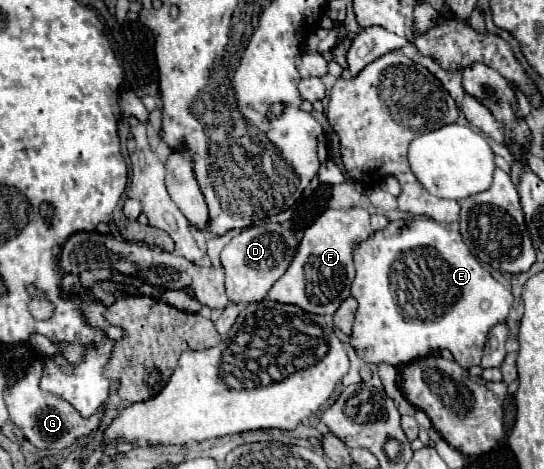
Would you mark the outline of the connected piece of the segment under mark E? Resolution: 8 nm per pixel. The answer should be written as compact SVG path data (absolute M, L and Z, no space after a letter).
M413 215L421 216L414 217L414 219L404 219L404 221L390 221L384 229L376 231L372 237L368 237L364 243L360 243L354 251L354 265L356 265L356 279L352 285L352 297L358 301L358 311L356 311L356 321L354 321L354 329L350 335L350 345L356 349L358 357L364 359L366 363L392 363L394 367L398 365L406 365L410 361L414 361L414 357L424 357L428 355L432 349L448 349L454 355L454 361L468 369L472 365L480 365L482 359L482 351L484 351L484 343L488 339L488 333L492 331L494 325L498 323L506 323L508 321L508 313L512 307L512 293L508 287L504 287L502 283L498 283L478 261L476 257L470 253L470 249L466 247L466 243L462 241L462 235L458 231L450 231L444 225L440 225L438 221L426 217L426 215Z

